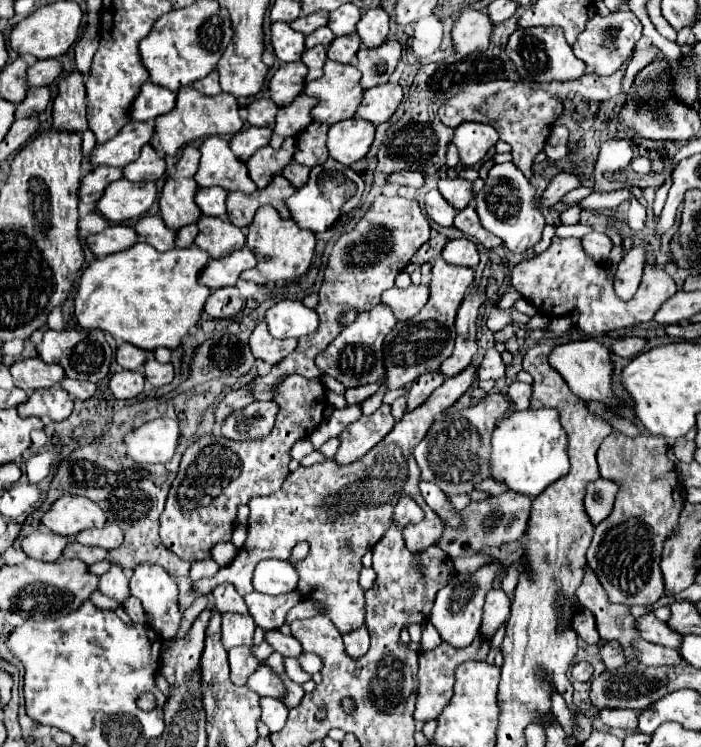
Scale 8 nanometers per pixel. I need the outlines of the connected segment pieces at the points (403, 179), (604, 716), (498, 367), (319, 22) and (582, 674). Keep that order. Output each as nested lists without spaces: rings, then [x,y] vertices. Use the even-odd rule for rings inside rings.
[[[402,170],[391,174],[387,182],[418,189],[424,183],[424,175],[419,170]]]
[[[603,710],[599,712],[599,720],[609,728],[637,730],[637,714],[633,710]]]
[[[495,348],[487,350],[483,362],[479,364],[477,376],[479,380],[499,380],[505,376],[505,364],[501,360],[501,354]]]
[[[315,12],[315,14],[309,14],[309,16],[297,18],[295,22],[291,22],[291,28],[301,32],[301,34],[311,34],[311,32],[315,32],[321,26],[327,26],[327,22],[329,22],[329,14],[327,12]]]
[[[577,662],[573,668],[571,668],[571,676],[579,682],[589,682],[593,674],[593,666],[589,662]]]

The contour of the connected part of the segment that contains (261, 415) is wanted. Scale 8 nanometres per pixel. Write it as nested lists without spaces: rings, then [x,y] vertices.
[[[253,402],[225,420],[223,436],[229,440],[261,440],[273,428],[277,412],[277,402]]]

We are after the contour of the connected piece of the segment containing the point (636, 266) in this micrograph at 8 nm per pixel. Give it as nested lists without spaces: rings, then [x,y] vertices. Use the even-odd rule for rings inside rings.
[[[645,246],[633,248],[623,256],[615,274],[615,294],[621,300],[629,300],[637,292],[643,266],[645,266]]]

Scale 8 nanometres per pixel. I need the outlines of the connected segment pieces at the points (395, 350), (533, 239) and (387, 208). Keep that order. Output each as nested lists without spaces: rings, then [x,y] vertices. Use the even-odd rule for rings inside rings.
[[[437,258],[433,264],[433,278],[431,278],[431,296],[423,310],[413,316],[409,322],[399,322],[395,326],[395,340],[393,332],[385,338],[385,368],[387,376],[385,382],[389,388],[403,388],[409,386],[417,376],[427,370],[435,370],[441,362],[453,352],[455,342],[455,314],[459,304],[467,294],[467,286],[473,282],[475,270],[467,266],[453,266],[447,264],[443,258]]]
[[[507,162],[507,164],[495,164],[489,170],[485,186],[475,198],[481,224],[489,232],[499,236],[505,242],[505,246],[515,254],[533,248],[541,240],[541,234],[545,228],[545,218],[533,198],[533,192],[535,192],[535,188],[527,182],[527,178],[521,174],[521,170],[517,170],[517,166],[513,166],[513,162]]]
[[[377,196],[371,210],[359,220],[355,230],[343,234],[335,248],[331,250],[327,272],[323,286],[319,290],[319,306],[315,312],[319,314],[319,328],[315,334],[299,338],[297,350],[283,358],[267,376],[255,380],[255,398],[257,400],[273,400],[277,386],[283,378],[291,374],[299,374],[303,378],[317,378],[315,358],[321,354],[329,342],[339,334],[339,314],[345,308],[355,308],[359,312],[371,310],[381,302],[383,290],[391,288],[395,276],[411,262],[413,254],[429,240],[429,220],[425,218],[417,200],[407,200],[401,196]]]

